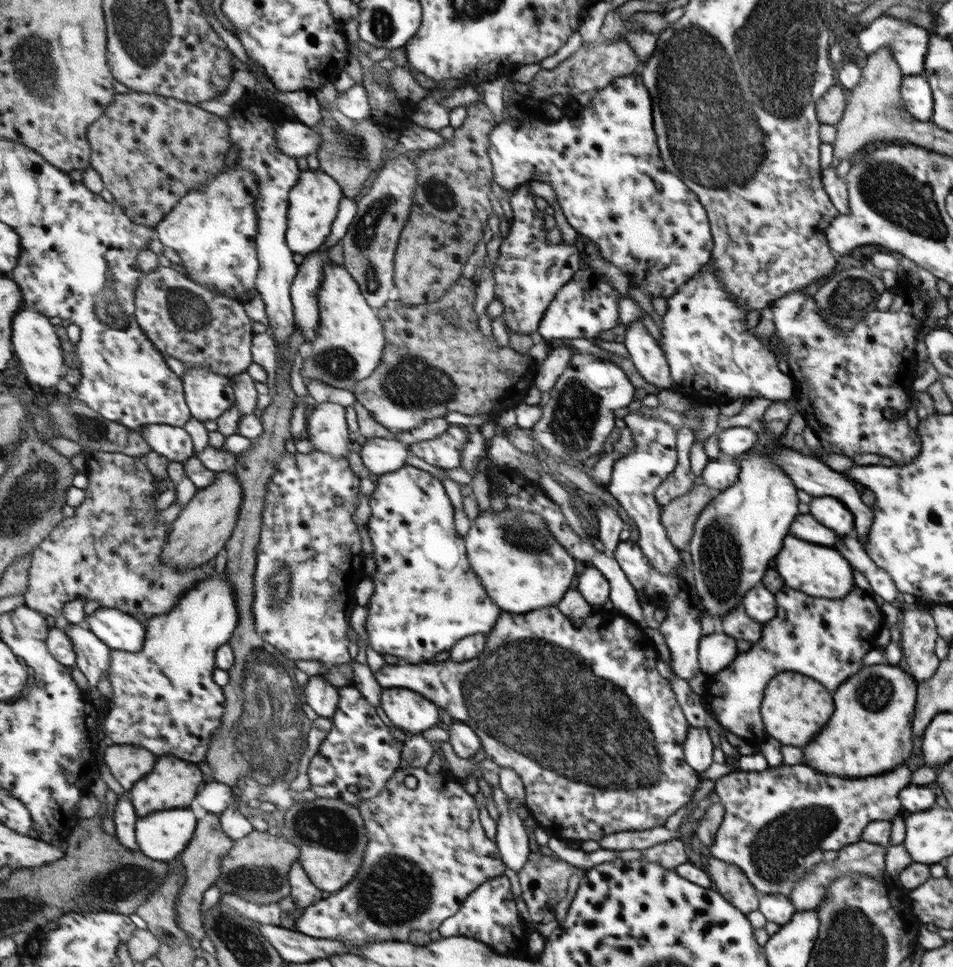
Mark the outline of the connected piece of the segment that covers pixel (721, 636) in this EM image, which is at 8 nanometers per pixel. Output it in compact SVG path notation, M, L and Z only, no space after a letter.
M721 631L706 635L701 640L701 673L714 675L733 664L738 656L736 640Z

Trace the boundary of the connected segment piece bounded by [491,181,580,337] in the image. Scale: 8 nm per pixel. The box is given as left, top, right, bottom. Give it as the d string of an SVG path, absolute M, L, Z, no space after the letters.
M530 181L518 185L512 191L510 205L512 206L511 229L508 237L501 243L498 249L495 266L491 268L493 278L496 282L496 299L504 304L502 318L506 322L509 332L517 332L538 337L539 325L543 321L545 313L548 312L550 304L558 294L558 289L566 285L573 278L580 268L580 254L574 250L575 244L550 244L546 238L546 228L544 228L544 212L538 210L534 204L532 191L530 191Z

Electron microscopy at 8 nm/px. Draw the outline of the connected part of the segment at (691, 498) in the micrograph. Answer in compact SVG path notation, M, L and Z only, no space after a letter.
M698 482L690 493L680 498L674 498L662 507L660 522L666 528L670 542L680 551L688 549L693 538L698 517L710 501L714 500L716 490Z

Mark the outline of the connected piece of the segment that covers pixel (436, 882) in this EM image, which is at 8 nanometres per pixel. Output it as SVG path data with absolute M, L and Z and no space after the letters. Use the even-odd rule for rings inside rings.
M424 767L398 768L382 793L362 801L360 810L369 833L368 849L361 870L344 890L329 894L328 898L309 906L303 915L298 916L299 931L304 934L314 938L338 939L360 948L366 943L394 939L406 942L413 930L428 934L439 929L446 920L458 913L473 890L504 872L496 844L480 826L474 798L466 794L460 784L448 780L448 771L444 769L428 774ZM406 776L416 778L416 788L406 786Z

